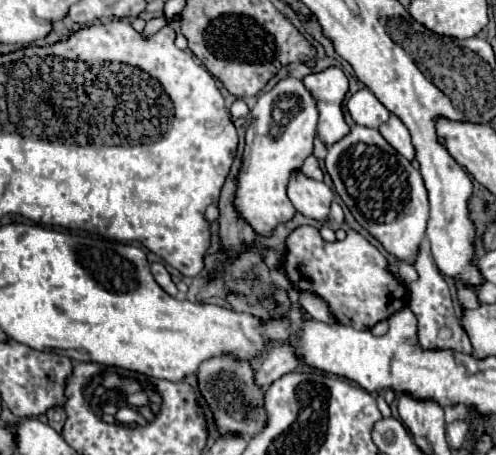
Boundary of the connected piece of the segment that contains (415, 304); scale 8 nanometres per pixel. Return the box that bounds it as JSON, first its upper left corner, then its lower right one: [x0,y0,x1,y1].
[407,245,471,353]

